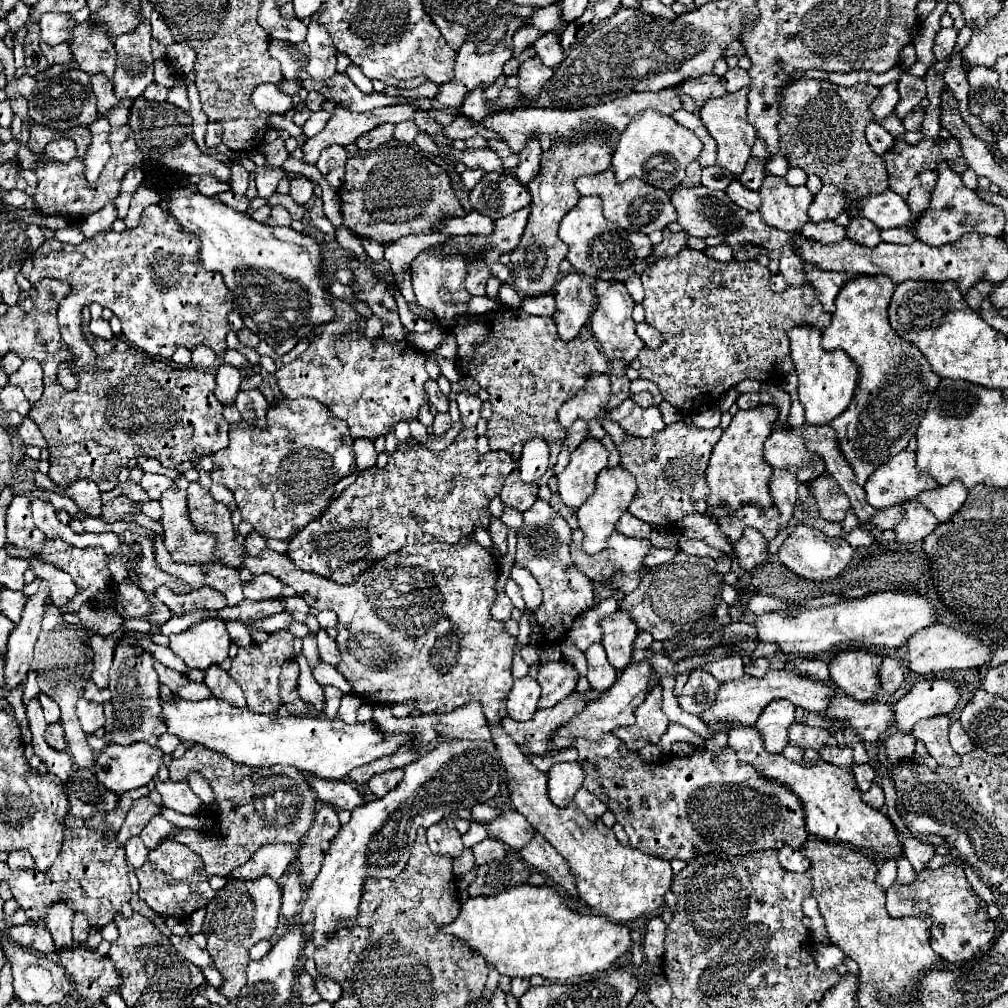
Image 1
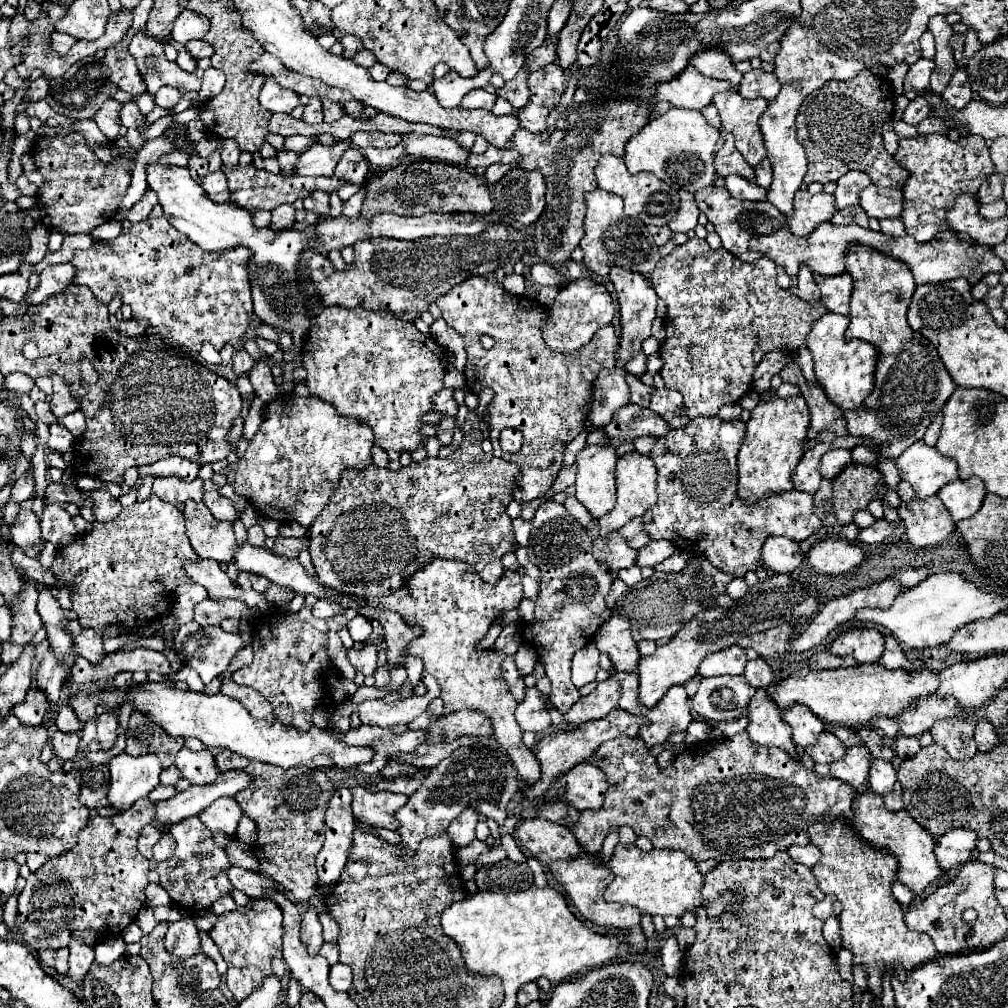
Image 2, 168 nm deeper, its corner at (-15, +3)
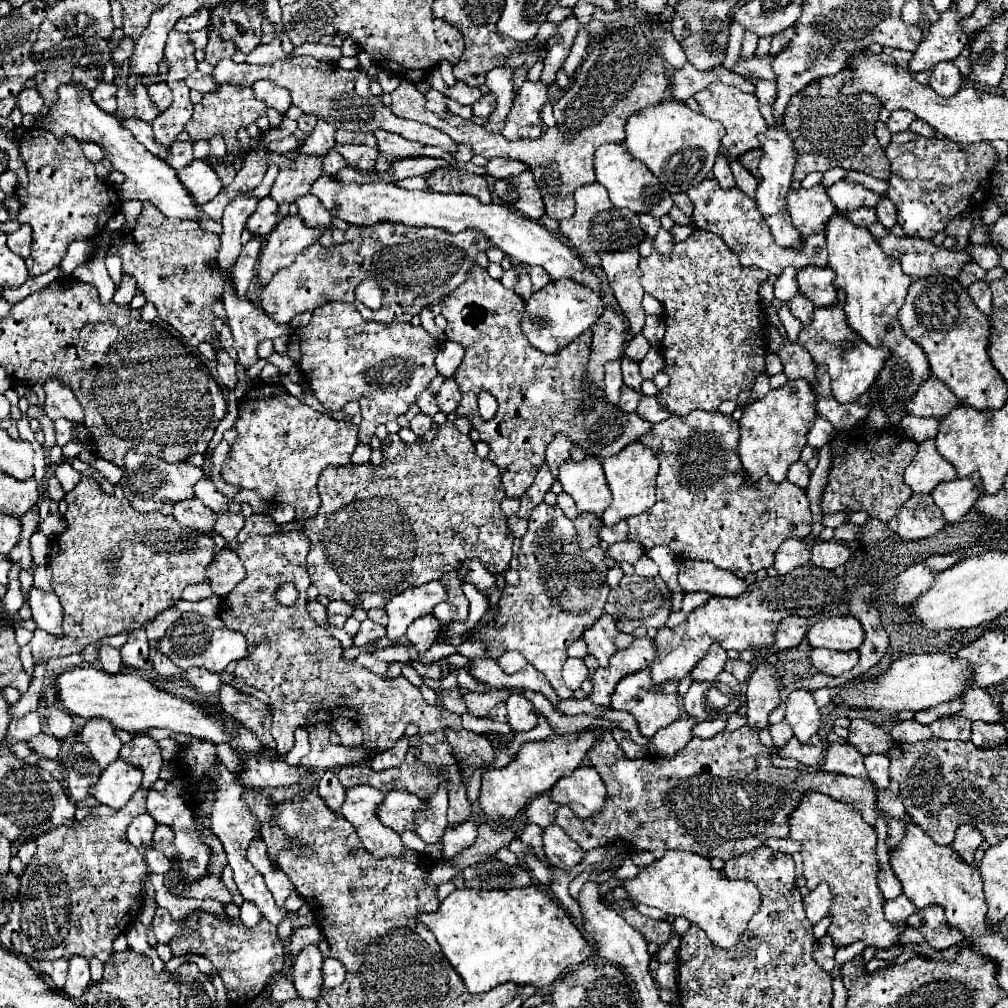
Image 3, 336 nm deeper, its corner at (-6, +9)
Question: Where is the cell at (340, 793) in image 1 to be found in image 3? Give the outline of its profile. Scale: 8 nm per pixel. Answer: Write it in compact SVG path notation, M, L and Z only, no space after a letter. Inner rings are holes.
M408 791L386 793L382 807L378 807L380 821L396 833L416 829L416 813L424 811L426 803Z

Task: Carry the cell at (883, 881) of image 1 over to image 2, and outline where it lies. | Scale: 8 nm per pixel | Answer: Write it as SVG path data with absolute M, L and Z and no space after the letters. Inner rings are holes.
M895 881L895 883L893 883L893 897L895 897L903 907L907 907L907 905L911 905L911 903L913 903L915 893L913 893L913 891L909 891L909 889L907 889L907 885L901 885L899 881Z

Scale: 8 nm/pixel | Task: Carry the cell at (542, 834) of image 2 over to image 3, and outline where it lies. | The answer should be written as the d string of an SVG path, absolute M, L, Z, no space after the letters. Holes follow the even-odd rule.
M550 825L544 829L544 851L552 867L572 871L584 857L582 847L578 847L576 841L570 839L570 835L564 833L562 827Z

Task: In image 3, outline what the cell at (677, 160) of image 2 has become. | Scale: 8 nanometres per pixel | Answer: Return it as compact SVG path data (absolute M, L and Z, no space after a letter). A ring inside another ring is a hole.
M662 101L630 115L626 123L626 145L630 155L640 159L658 179L670 181L670 193L688 191L708 177L720 149L724 127L700 113L694 113L682 101Z

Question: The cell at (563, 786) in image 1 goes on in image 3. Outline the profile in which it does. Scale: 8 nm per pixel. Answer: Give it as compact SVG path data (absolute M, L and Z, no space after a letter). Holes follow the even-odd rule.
M580 765L572 775L556 781L550 799L558 805L570 807L578 819L588 819L602 811L606 787L594 767Z

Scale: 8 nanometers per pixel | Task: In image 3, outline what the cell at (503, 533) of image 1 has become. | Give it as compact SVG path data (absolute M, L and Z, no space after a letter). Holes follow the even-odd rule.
M514 515L514 517L508 519L508 529L510 529L510 533L512 533L514 537L524 537L524 533L526 533L526 529L528 529L528 521Z

